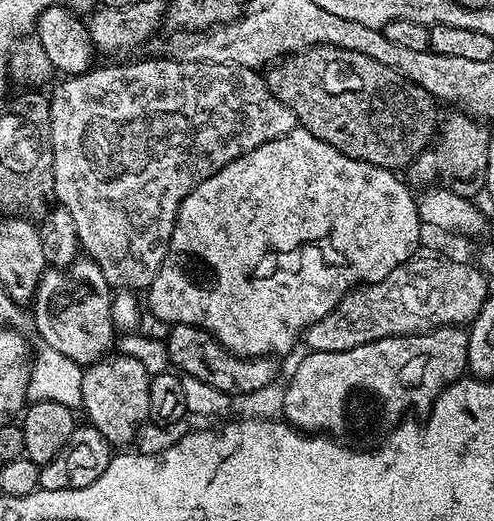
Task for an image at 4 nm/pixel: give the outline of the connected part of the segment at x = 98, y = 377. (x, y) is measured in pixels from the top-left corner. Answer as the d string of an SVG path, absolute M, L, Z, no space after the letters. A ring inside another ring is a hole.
M109 354L84 368L82 378L82 412L113 446L128 446L150 416L150 371L136 356Z

